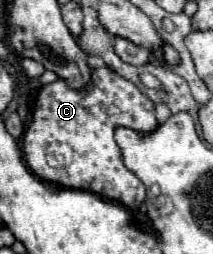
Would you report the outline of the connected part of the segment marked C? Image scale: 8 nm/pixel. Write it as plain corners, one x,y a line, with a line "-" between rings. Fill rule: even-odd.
107,66
93,70
91,84
83,90
71,90
61,78
53,84
41,86
33,104
33,120
23,136
23,154
27,166
45,182
59,184
63,188
77,188
99,194
101,198
119,202
129,210
139,210
145,200
145,186
129,172
121,160
121,148
113,134
115,126
131,128
139,134
151,134
157,130
155,106
139,92
135,84
117,76
-
51,142
65,142
73,148
73,160
65,168
51,168
47,164
45,150

